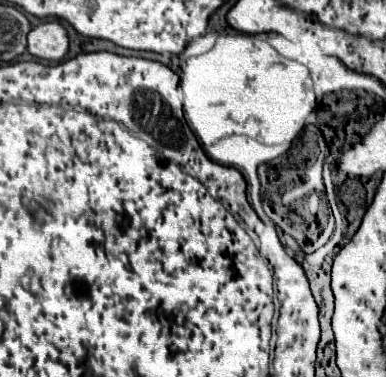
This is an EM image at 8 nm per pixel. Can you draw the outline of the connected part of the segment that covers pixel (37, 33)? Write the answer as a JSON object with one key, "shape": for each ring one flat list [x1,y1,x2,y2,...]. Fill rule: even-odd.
{"shape":[[42,23,28,33,26,51,44,61,60,61,68,51,66,29,58,23]]}

